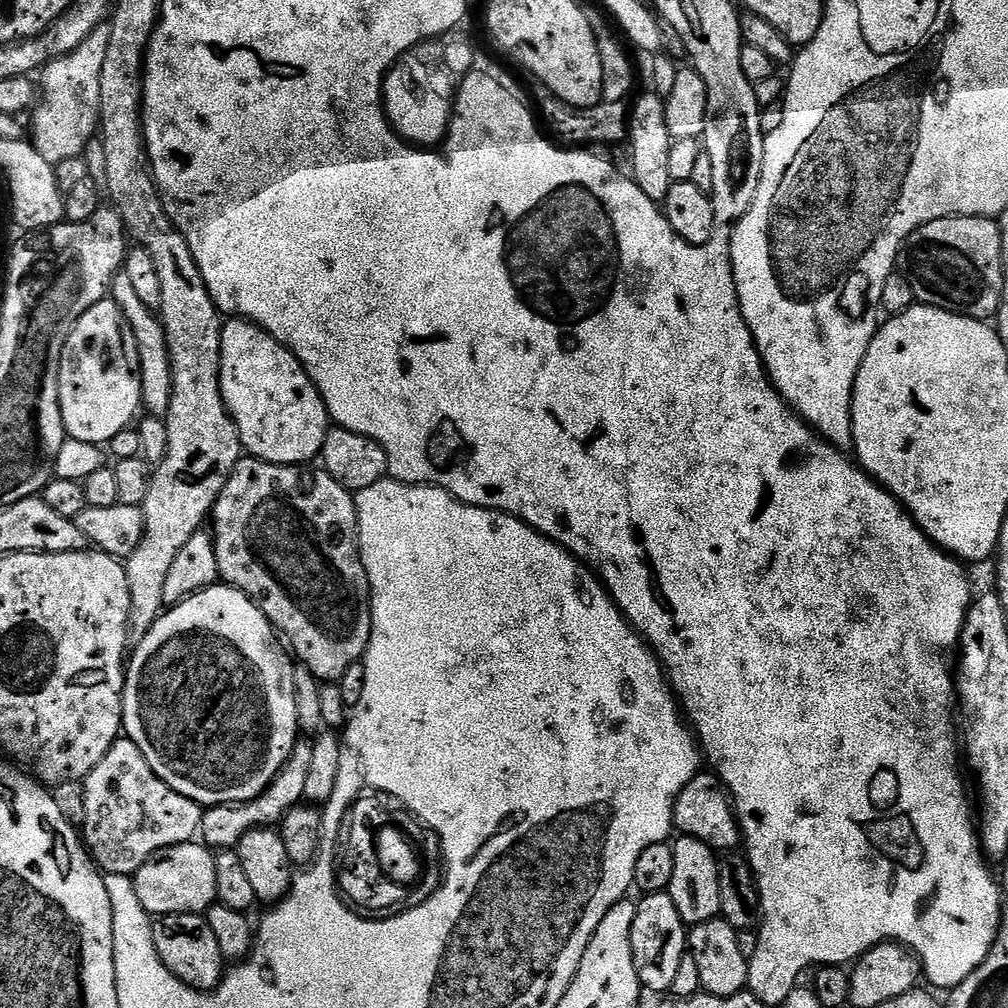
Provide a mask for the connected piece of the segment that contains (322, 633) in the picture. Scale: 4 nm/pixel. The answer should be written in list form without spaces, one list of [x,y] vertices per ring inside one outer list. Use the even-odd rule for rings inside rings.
[[[241,458],[234,466],[222,494],[218,494],[216,505],[212,507],[210,531],[216,547],[220,580],[228,587],[236,588],[242,594],[246,594],[246,598],[250,598],[258,606],[258,610],[262,610],[265,618],[272,623],[273,629],[286,641],[291,655],[299,661],[302,667],[310,670],[310,674],[314,674],[317,680],[339,682],[350,666],[363,661],[364,651],[368,648],[372,633],[372,591],[366,574],[366,566],[362,566],[360,557],[360,542],[356,530],[356,498],[338,482],[334,482],[334,478],[330,478],[330,474],[324,471],[323,467],[271,464],[265,460]]]

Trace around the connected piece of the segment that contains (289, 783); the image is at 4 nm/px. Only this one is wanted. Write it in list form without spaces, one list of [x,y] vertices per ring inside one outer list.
[[[304,738],[297,739],[296,748],[290,754],[290,758],[261,796],[248,800],[245,804],[220,804],[217,808],[207,809],[201,815],[199,839],[213,850],[232,850],[243,836],[250,834],[250,830],[279,825],[286,813],[304,800],[306,773],[310,767],[311,754],[311,743]]]

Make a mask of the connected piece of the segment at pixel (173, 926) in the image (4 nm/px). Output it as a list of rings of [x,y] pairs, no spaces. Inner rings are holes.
[[[178,914],[177,916],[158,916],[152,920],[154,934],[154,950],[158,950],[158,958],[186,986],[196,988],[199,992],[210,992],[220,985],[220,979],[226,971],[226,961],[222,950],[218,950],[218,938],[214,938],[214,930],[210,930],[207,919],[203,915]]]

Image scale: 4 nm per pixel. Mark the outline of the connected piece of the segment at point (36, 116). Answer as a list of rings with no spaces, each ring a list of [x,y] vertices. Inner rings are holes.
[[[105,22],[92,31],[90,38],[78,46],[78,50],[70,50],[70,54],[54,58],[42,69],[42,99],[35,105],[32,116],[32,136],[30,142],[53,166],[66,162],[66,158],[83,156],[86,144],[97,135],[100,126],[101,79],[102,65],[106,59],[106,49],[110,47],[110,23]]]

